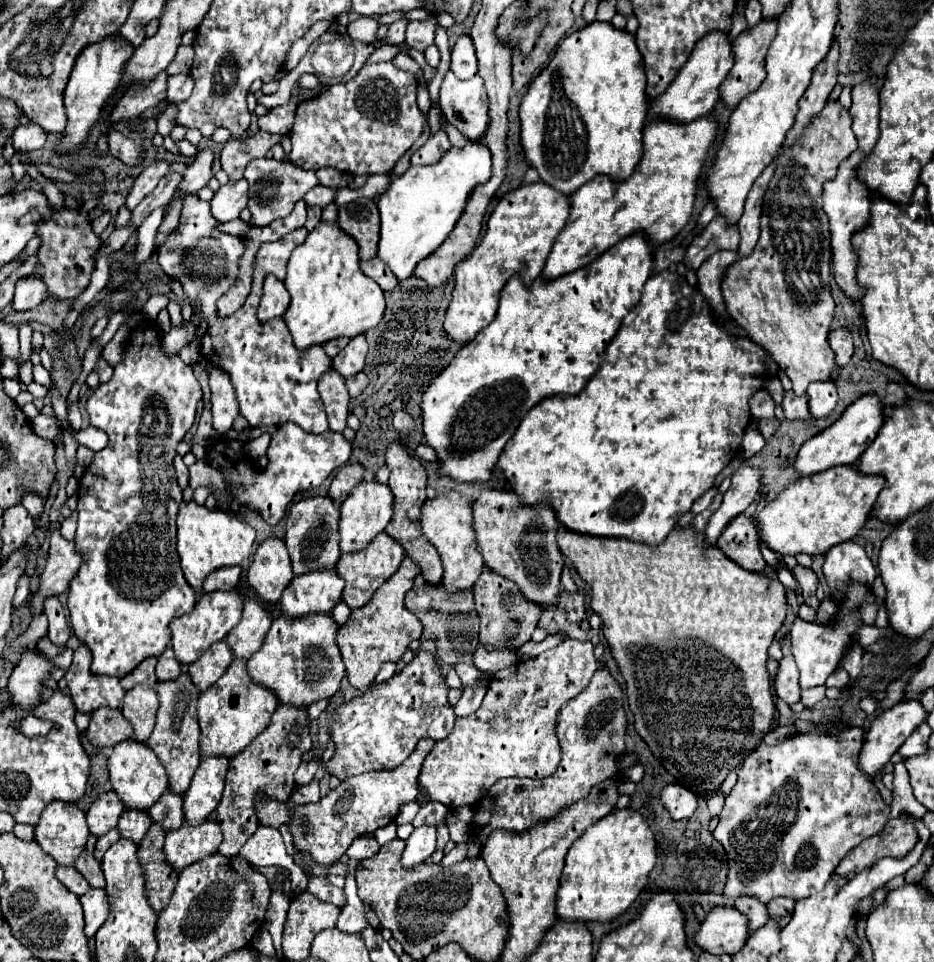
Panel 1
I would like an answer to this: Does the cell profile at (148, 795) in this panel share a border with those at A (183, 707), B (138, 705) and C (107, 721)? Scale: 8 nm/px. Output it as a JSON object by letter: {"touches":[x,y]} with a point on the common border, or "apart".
{"A":{"touches":[159,762]},"B":{"touches":[138,741]},"C":{"touches":[120,742]}}

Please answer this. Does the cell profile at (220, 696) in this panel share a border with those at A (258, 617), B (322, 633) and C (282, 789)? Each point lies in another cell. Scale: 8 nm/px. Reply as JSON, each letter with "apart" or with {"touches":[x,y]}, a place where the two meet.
{"A":{"touches":[240,659]},"B":{"touches":[260,684]},"C":{"touches":[256,736]}}

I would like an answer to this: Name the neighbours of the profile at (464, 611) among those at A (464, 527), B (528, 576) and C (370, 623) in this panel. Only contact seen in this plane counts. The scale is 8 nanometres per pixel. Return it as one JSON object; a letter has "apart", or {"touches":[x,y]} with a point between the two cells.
{"A":{"touches":[451,591]},"B":"apart","C":{"touches":[412,612]}}

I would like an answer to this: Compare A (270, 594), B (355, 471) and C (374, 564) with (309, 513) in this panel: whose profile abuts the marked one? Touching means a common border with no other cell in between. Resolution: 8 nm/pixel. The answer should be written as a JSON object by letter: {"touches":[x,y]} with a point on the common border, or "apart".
{"A":{"touches":[289,556]},"B":{"touches":[332,500]},"C":{"touches":[337,561]}}

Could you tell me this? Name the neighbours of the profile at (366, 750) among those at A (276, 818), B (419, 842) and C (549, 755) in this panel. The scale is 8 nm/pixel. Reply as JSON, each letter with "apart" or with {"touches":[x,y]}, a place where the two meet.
{"A":{"touches":[390,768]},"B":"apart","C":{"touches":[449,733]}}

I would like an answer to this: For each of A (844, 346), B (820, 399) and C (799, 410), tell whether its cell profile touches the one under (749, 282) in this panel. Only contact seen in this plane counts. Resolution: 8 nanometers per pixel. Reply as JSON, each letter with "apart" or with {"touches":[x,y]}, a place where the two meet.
{"A":{"touches":[831,348]},"B":{"touches":[816,381]},"C":{"touches":[796,394]}}

